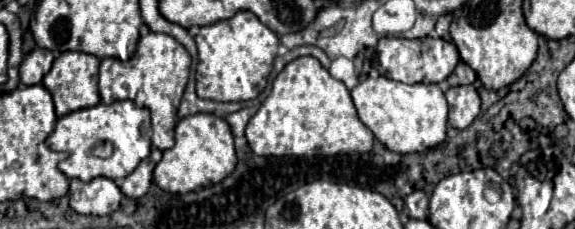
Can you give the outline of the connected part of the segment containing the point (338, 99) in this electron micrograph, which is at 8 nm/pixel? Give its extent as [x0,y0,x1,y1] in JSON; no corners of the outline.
[245,57,373,155]

